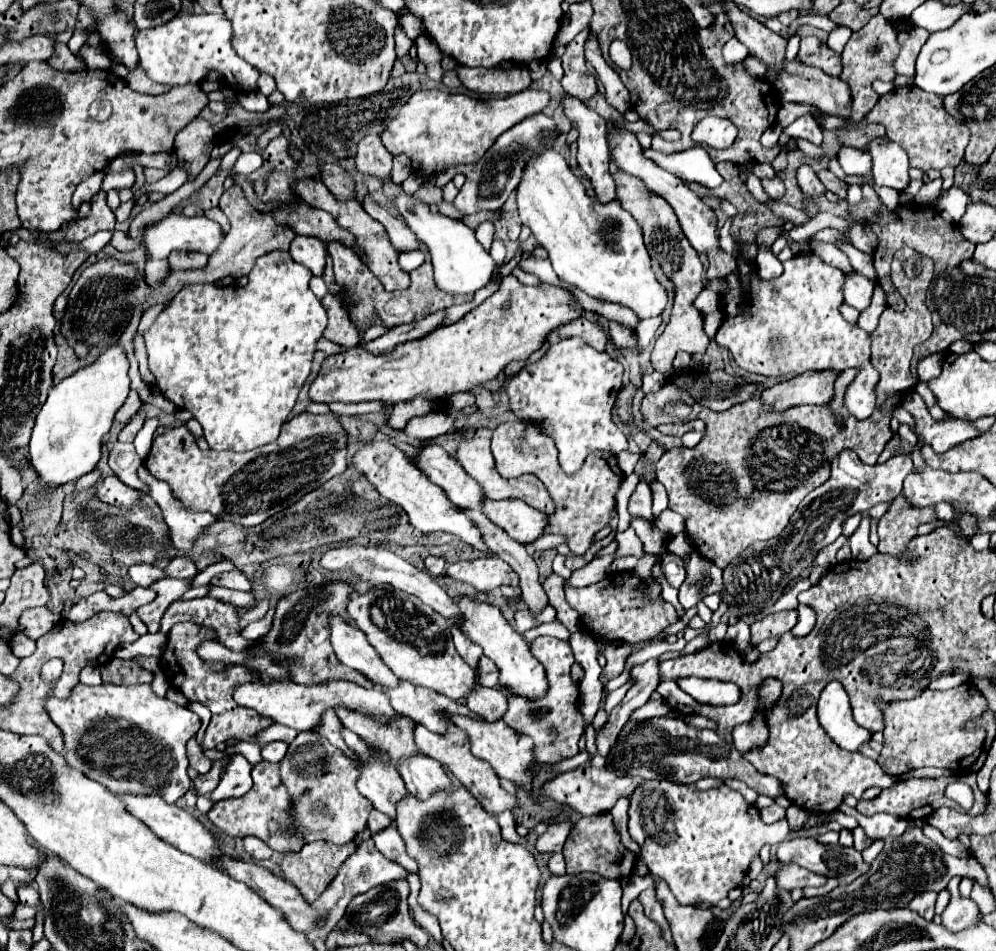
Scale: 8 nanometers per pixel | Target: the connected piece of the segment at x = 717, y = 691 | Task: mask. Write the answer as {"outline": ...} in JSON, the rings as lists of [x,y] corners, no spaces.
{"outline":[[[682,678],[680,688],[702,704],[736,704],[740,698],[740,688],[728,682]]]}

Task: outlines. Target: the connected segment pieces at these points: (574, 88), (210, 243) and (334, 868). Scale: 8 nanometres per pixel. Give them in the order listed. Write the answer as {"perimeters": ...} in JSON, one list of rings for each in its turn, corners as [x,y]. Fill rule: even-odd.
{"perimeters":[[[[588,28],[582,30],[566,48],[562,56],[562,66],[564,66],[564,78],[562,78],[562,88],[580,98],[582,102],[588,102],[590,98],[596,96],[596,78],[588,74],[586,70],[586,60],[584,60],[584,42],[588,36]]],[[[182,214],[166,216],[164,220],[148,226],[144,230],[144,238],[142,238],[142,242],[146,244],[148,258],[168,258],[168,254],[172,250],[192,250],[192,252],[202,252],[202,254],[212,256],[218,250],[218,246],[222,244],[222,240],[224,240],[224,232],[222,232],[220,224],[208,220],[206,216],[188,218]]],[[[312,842],[304,844],[300,852],[288,852],[282,854],[280,868],[282,868],[282,878],[296,886],[306,902],[318,900],[320,894],[328,888],[328,884],[336,878],[340,866],[356,852],[356,844],[350,842],[348,846],[332,846],[330,842]]]]}

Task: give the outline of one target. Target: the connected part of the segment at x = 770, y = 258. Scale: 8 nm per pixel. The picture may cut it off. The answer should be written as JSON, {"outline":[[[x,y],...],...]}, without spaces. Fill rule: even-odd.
{"outline":[[[758,248],[756,270],[758,270],[760,280],[770,282],[770,280],[776,280],[782,274],[782,262],[772,254],[770,248]]]}

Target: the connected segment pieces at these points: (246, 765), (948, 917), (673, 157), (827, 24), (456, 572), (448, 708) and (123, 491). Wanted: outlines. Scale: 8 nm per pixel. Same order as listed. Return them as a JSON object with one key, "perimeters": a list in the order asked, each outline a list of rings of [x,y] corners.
{"perimeters":[[[[236,754],[230,760],[230,764],[226,766],[220,784],[210,794],[210,798],[214,802],[218,802],[218,800],[224,800],[224,798],[240,798],[240,796],[244,796],[252,788],[250,772],[252,772],[252,764],[242,754]]],[[[954,892],[948,908],[942,914],[942,926],[952,930],[952,932],[958,932],[958,930],[964,930],[968,926],[976,926],[978,918],[980,918],[978,906],[970,898],[960,898]]],[[[694,146],[690,150],[676,154],[660,154],[654,150],[646,150],[646,154],[648,158],[656,160],[660,168],[676,174],[682,180],[698,182],[706,188],[718,188],[724,182],[724,178],[716,172],[714,162],[710,160],[708,152],[702,146]]],[[[798,16],[790,26],[788,26],[788,34],[792,34],[792,32],[796,32],[798,30],[798,26],[802,26],[802,24],[812,24],[812,26],[818,26],[818,28],[822,28],[822,30],[826,30],[826,32],[830,32],[832,28],[836,28],[836,24],[828,18],[828,16]]],[[[482,556],[474,560],[460,560],[446,570],[448,576],[468,582],[478,592],[490,592],[502,584],[518,586],[518,574],[496,556]]],[[[402,680],[396,688],[386,688],[386,694],[390,698],[390,706],[404,716],[410,716],[414,722],[426,726],[432,732],[444,732],[446,726],[440,720],[438,712],[454,712],[464,716],[476,716],[472,714],[464,704],[454,702],[434,690],[428,690],[424,686],[416,686],[412,682]]],[[[106,476],[104,480],[100,480],[100,484],[96,484],[94,488],[94,494],[100,502],[116,506],[116,508],[132,508],[144,496],[140,490],[126,486],[116,476]]]]}

